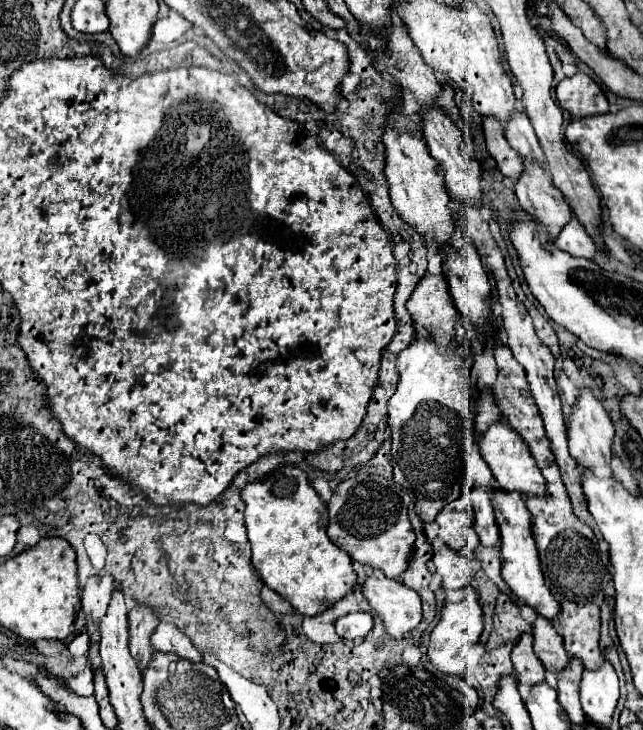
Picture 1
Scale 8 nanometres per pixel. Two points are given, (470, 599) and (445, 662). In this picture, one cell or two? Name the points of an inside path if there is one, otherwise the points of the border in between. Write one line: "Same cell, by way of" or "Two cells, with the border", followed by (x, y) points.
Same cell, by way of (445, 661)

